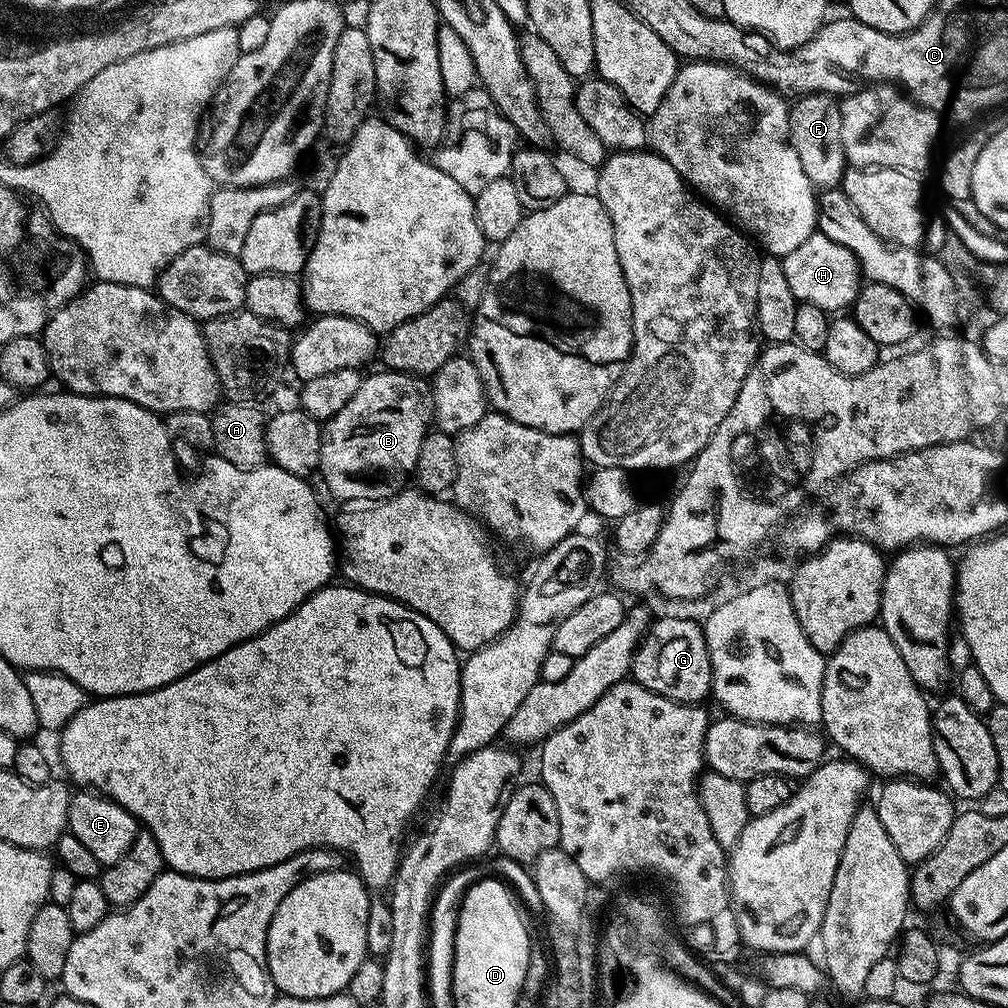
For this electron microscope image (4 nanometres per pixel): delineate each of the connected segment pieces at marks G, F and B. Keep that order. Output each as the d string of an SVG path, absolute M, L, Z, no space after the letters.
M684 616L653 619L648 632L636 647L631 679L646 690L662 694L679 704L700 704L712 690L712 667L703 627Z
M815 92L809 96L801 96L791 105L789 111L789 134L802 168L809 182L816 190L840 188L844 179L844 170L849 167L848 159L842 146L842 114L837 97L827 96L825 92Z
M391 370L383 371L384 372L376 372L373 376L365 375L358 386L358 394L354 394L354 398L350 398L350 402L346 402L346 406L342 406L342 410L338 410L338 414L323 425L322 431L324 433L324 441L322 442L322 450L320 451L320 466L318 472L319 475L324 475L325 486L340 500L356 500L352 502L379 502L396 495L397 492L401 491L402 485L405 483L405 481L403 482L403 472L408 472L408 474L415 473L416 463L418 462L418 450L422 450L422 442L426 439L430 429L433 427L434 413L432 410L431 383L429 383L423 375L412 375L408 372Z

